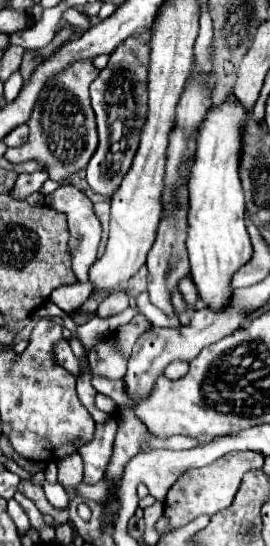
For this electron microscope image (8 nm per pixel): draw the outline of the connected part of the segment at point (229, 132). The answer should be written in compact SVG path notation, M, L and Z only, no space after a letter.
M238 101L222 107L212 107L206 121L198 129L198 151L190 177L190 207L188 207L188 255L190 275L198 295L212 311L226 309L232 301L232 277L252 257L252 241L244 225L244 193L238 179L240 133L246 119L246 109Z

